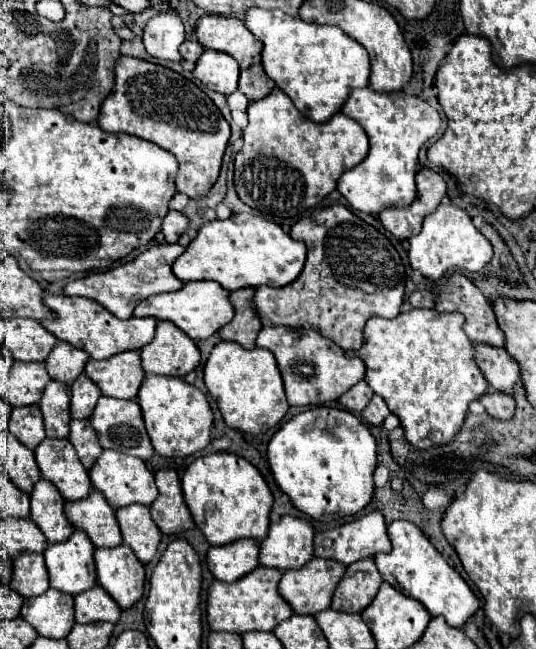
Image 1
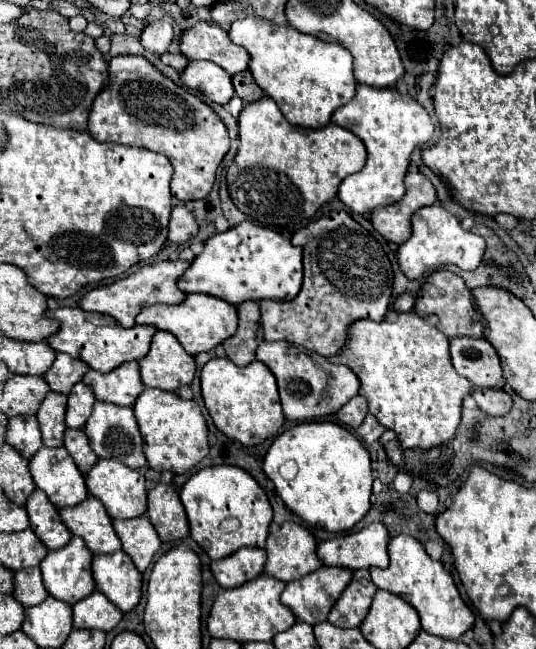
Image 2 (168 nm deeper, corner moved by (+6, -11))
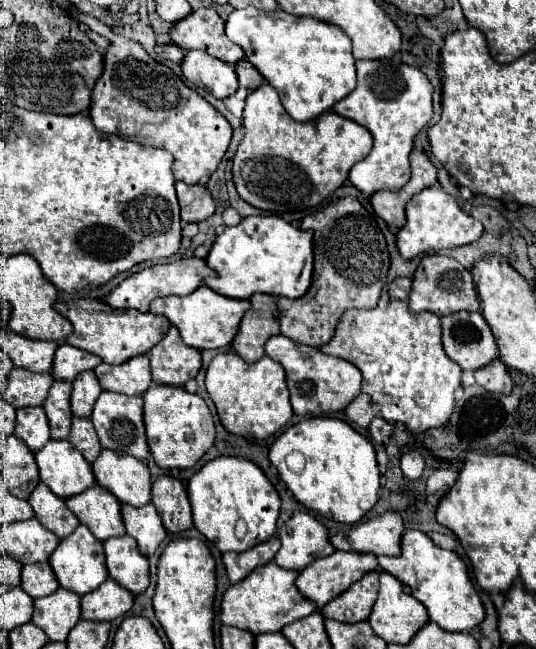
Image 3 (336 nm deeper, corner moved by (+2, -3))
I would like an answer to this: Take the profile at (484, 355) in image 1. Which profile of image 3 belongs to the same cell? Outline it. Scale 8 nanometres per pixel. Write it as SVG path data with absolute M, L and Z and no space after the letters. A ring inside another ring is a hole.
M459 311L441 323L445 353L463 369L477 371L497 357L497 343L481 313Z

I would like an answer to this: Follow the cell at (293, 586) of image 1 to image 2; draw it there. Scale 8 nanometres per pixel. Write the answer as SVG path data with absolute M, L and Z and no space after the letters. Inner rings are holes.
M323 565L321 569L291 581L281 595L281 601L291 607L299 621L317 625L327 619L333 603L351 581L351 575L351 569Z

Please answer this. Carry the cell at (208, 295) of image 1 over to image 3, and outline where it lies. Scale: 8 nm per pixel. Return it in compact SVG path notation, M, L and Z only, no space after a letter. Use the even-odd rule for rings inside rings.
M201 285L201 287L197 287L197 291L193 291L191 295L185 295L185 297L177 297L177 295L159 297L151 303L149 311L165 315L171 321L171 325L175 325L179 329L181 339L189 347L203 351L203 349L219 349L219 347L229 345L237 333L243 313L249 307L251 307L251 303L247 299L223 297L223 295L215 293L213 289L209 289L207 285Z

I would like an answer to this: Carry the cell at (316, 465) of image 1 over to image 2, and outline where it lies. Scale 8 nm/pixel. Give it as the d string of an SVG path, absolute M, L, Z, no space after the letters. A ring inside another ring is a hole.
M331 421L301 423L281 433L263 459L265 475L275 483L285 505L311 527L347 531L371 507L371 461L361 441Z

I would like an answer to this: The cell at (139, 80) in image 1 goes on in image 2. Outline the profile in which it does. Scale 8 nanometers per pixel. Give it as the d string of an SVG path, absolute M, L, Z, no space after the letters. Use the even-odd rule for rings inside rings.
M117 55L109 61L109 85L93 101L87 131L101 143L113 141L165 155L175 169L171 193L179 201L207 197L217 167L229 151L229 133L221 117L197 95L175 85L143 55Z

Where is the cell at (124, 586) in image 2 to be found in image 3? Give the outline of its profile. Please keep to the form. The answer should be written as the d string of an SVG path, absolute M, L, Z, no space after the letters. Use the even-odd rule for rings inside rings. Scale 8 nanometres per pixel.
M129 535L111 537L103 541L103 547L109 577L133 595L143 593L149 587L149 563L147 557L139 555L135 539Z

